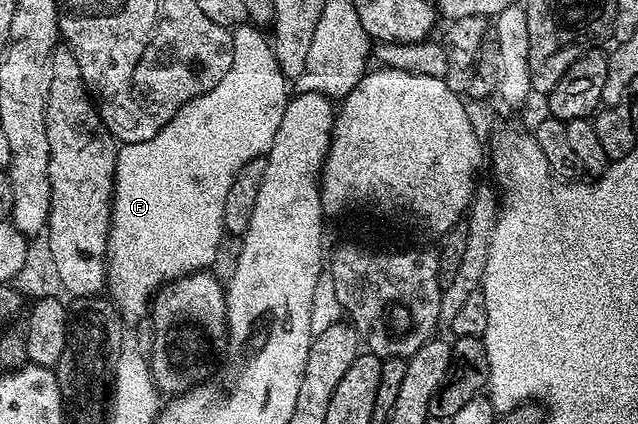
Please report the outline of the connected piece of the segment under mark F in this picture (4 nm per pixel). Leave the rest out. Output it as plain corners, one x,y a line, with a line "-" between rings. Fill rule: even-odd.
234,35
233,65
219,86
186,102
155,138
118,147
109,245
105,254
107,292
126,325
137,324
150,315
151,298
157,295
162,284
208,269
213,266
209,264
216,262
221,236
226,235
223,202
227,202
227,190
231,190
237,171
247,162
264,157
275,142
279,122
283,122
283,110
291,99
288,87
268,35
258,40

